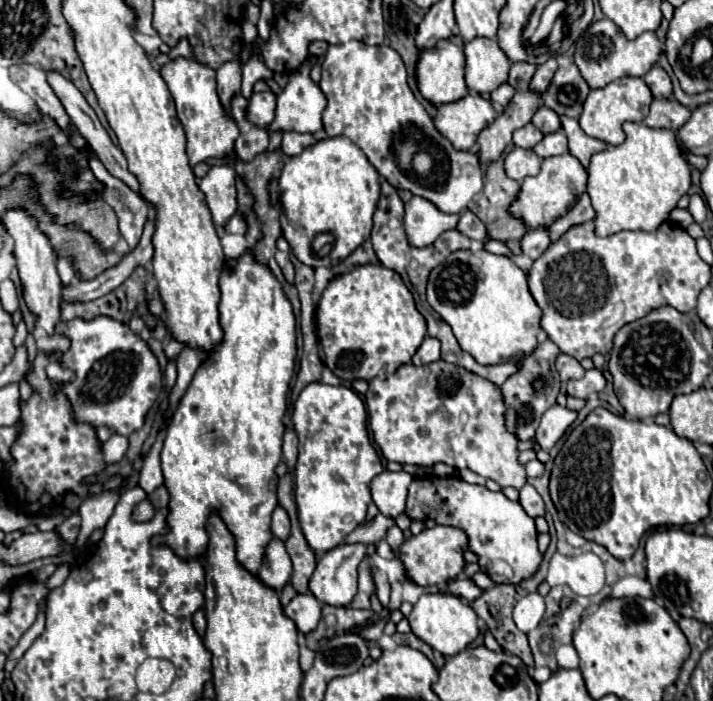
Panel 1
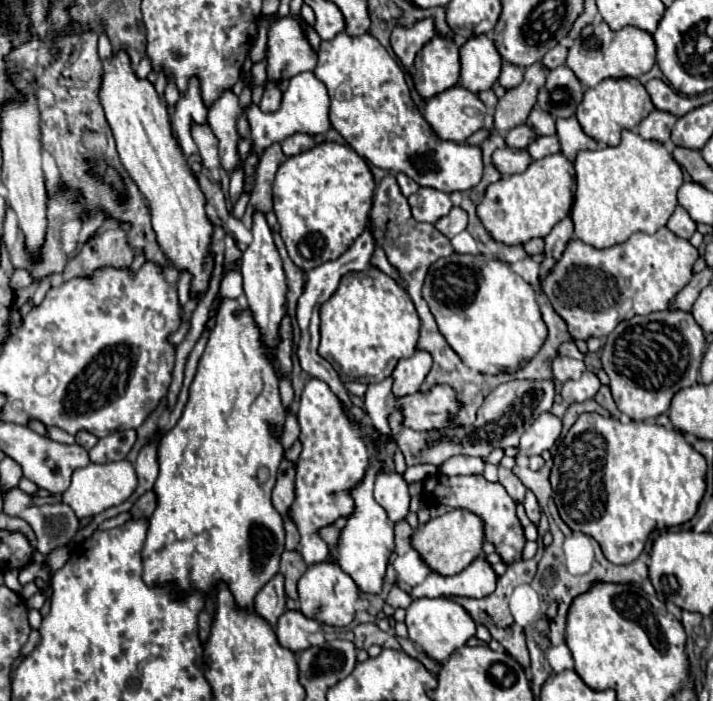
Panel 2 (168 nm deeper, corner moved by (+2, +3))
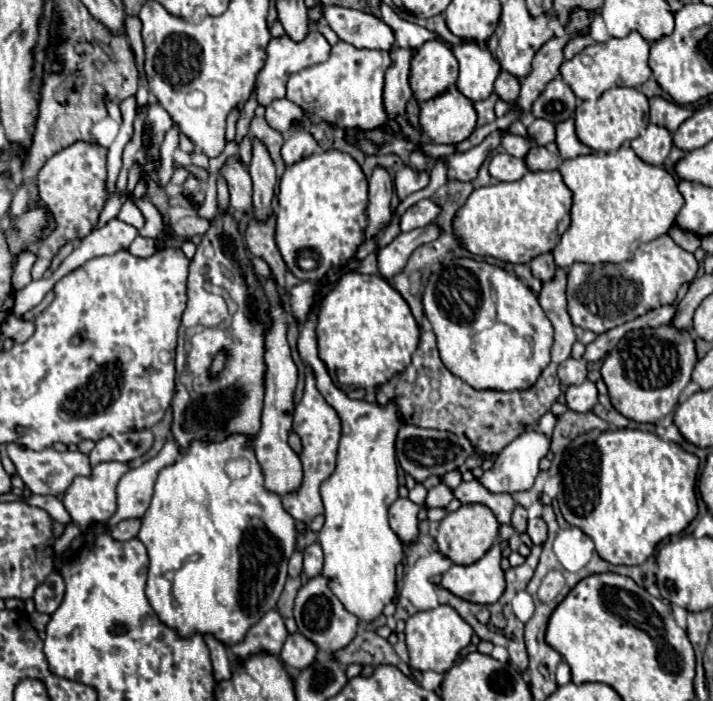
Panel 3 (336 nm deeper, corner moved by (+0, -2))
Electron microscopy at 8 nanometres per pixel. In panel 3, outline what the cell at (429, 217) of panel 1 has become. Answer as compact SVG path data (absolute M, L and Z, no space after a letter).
M422 199L416 205L412 205L400 219L402 231L412 231L418 227L426 227L440 215L440 205L432 199Z

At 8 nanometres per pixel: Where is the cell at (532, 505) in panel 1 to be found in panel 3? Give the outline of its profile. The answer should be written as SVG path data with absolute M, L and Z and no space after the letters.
M530 519L526 533L530 535L534 545L542 545L546 541L546 523L542 519Z

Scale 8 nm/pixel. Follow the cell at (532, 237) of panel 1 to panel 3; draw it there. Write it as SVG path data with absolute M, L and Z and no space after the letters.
M552 253L538 255L536 259L530 261L530 267L532 267L532 273L534 273L538 279L542 279L542 281L552 279L552 275L554 275L554 271L556 271L556 263L554 263L554 259L552 259Z

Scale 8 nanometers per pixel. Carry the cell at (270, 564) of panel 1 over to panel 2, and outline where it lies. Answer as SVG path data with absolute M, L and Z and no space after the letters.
M276 574L260 592L258 598L254 600L252 612L264 618L272 628L276 626L278 618L286 610L286 596L284 596L284 582L282 574Z

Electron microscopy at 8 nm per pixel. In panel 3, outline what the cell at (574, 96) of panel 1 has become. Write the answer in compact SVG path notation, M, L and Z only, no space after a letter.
M558 77L546 85L540 97L532 105L532 115L538 119L546 119L550 123L562 123L574 117L576 95L574 91Z

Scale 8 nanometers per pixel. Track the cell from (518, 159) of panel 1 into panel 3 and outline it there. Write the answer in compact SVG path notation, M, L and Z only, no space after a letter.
M496 153L490 161L490 175L494 181L516 181L528 173L524 159L516 159L508 153Z

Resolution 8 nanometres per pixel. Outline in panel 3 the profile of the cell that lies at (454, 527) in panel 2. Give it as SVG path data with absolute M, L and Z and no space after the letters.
M478 503L462 505L460 509L456 509L454 513L448 513L440 521L434 541L438 545L438 551L444 557L448 557L452 563L456 563L456 565L472 565L492 547L494 539L498 539L498 527L500 525L498 525L494 513L488 507L478 505Z

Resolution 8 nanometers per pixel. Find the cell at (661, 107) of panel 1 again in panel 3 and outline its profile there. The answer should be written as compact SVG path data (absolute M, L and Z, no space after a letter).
M648 125L642 135L630 143L630 147L642 161L650 165L662 165L672 149L672 133L666 127Z

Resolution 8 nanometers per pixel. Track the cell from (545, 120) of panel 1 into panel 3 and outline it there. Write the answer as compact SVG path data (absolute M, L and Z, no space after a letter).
M534 119L528 125L528 135L538 143L538 145L548 145L556 139L556 129L550 121L546 119Z

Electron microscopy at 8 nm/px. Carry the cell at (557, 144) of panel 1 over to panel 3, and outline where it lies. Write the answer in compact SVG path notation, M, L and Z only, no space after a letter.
M532 147L530 153L526 155L526 165L530 171L550 171L558 169L558 155L548 151L546 147Z

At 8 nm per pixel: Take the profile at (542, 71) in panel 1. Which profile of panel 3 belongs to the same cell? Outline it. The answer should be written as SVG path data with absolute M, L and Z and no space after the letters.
M578 35L578 37L570 39L570 41L566 43L566 47L564 47L564 59L566 59L566 61L572 59L576 53L580 53L584 47L588 47L588 45L592 45L592 43L594 43L594 39L592 39L590 35Z

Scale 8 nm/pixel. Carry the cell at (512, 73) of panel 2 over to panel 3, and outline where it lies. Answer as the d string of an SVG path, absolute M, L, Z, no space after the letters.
M502 71L496 79L494 91L500 95L500 99L504 99L506 103L512 103L520 93L520 81L514 75L510 75L508 71Z

